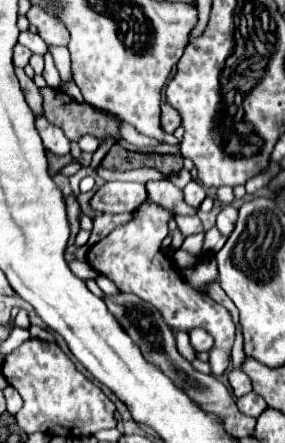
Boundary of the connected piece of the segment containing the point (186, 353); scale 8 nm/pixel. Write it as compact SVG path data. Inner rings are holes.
M173 329L173 333L175 333L175 339L177 339L177 349L179 349L179 353L181 353L183 357L187 357L189 361L193 361L193 359L195 359L195 349L193 349L191 343L189 343L189 335L187 335L187 333L181 333L181 331L177 331L177 329Z

